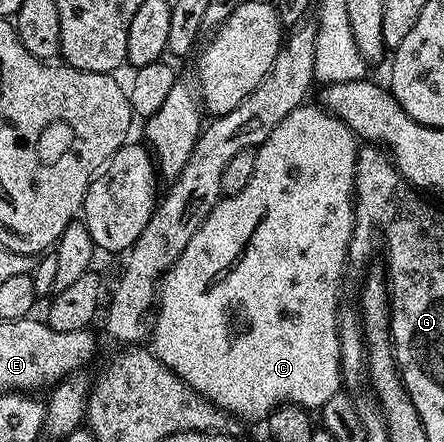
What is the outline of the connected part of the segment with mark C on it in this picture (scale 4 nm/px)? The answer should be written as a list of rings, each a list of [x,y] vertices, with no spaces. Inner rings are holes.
[[[304,104],[298,106],[255,150],[253,176],[241,192],[220,197],[219,203],[209,212],[209,216],[193,232],[185,252],[161,279],[157,291],[157,309],[153,314],[153,325],[149,330],[149,349],[165,368],[189,384],[213,405],[226,410],[228,415],[239,418],[266,419],[276,406],[291,402],[294,406],[321,408],[329,396],[340,393],[342,383],[341,344],[338,340],[338,314],[341,305],[339,289],[343,286],[343,272],[348,269],[347,249],[354,228],[355,218],[355,165],[358,162],[360,143],[353,131],[322,105]]]

